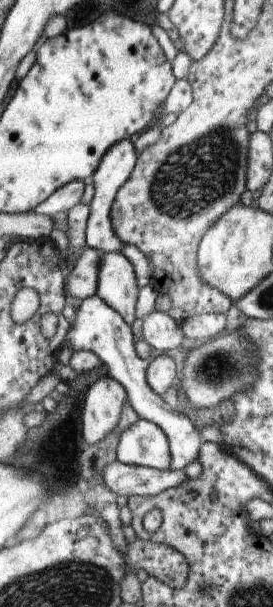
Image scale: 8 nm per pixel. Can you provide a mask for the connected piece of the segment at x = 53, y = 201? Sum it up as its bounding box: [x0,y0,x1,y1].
[33,180,86,216]

